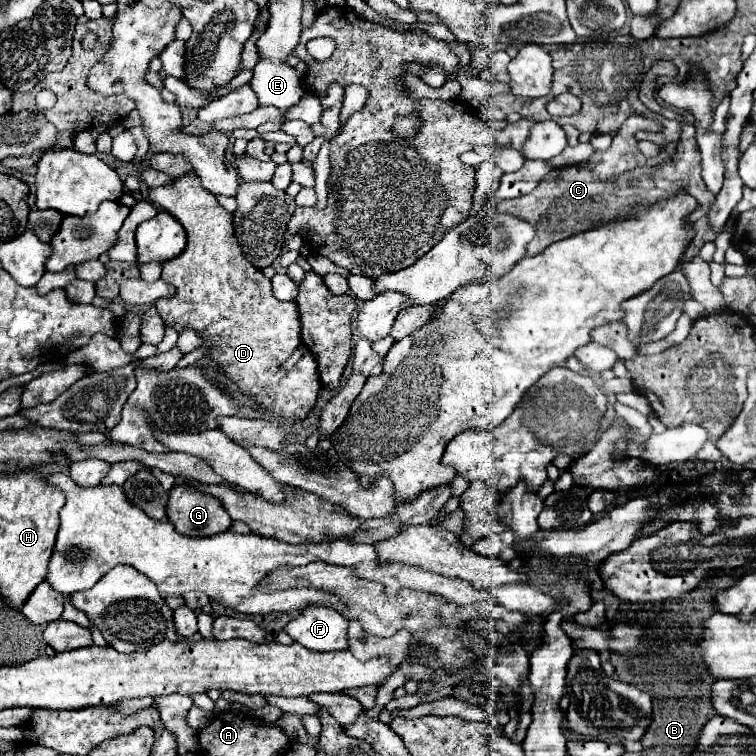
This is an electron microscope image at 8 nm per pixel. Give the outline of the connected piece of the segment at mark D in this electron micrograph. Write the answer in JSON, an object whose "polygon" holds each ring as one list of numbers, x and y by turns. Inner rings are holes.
{"polygon":[[188,172,188,174,182,174,182,176,178,176,178,178,174,178,170,184,166,184,166,186,158,186,158,188,150,188,148,190,148,200,154,204,154,206,158,206,158,208,162,208,162,210,166,210,168,214,172,214,182,226,184,226,184,230,186,230,186,238,188,238,188,242,186,242,186,248,182,250,182,254,178,254,176,258,172,258,172,260,168,260,168,262,164,262,162,264,162,278,166,280,166,282,172,282,172,286,176,288,176,294,172,296,172,298,160,298,154,306,156,306,156,310,162,314,162,318,166,320,166,324,168,326,174,326,176,330,194,330,194,332,198,332,198,334,202,334,204,336,204,344,212,344,214,348,210,350,210,360,220,368,220,370,224,370,226,372,226,376,244,392,244,394,252,394,252,396,256,396,256,400,258,400,258,404,262,406,262,408,266,408,266,410,270,410,270,412,274,412,276,416,286,416,286,418,292,418,294,422,300,422,302,418,306,418,306,414,308,414,308,410,314,406,314,402,316,402,316,396,318,396,318,390,320,390,320,378,318,378,318,368,316,368,316,360,314,360,314,356,312,354,306,354,306,356,302,356,300,360,298,360,298,364,290,370,290,372,284,372,280,366,282,366,282,362,284,360,288,360,292,354,294,354,294,350,300,346,300,318,298,318,298,310,296,310,296,302,278,302,276,298,274,298,274,294,272,294,272,286,270,286,270,280,266,280,264,278,264,274,260,272,260,270,256,270,244,256,242,256,242,250,240,250,240,244,236,242,236,236,234,236,234,218,232,218,232,214,226,210,226,208,220,208,220,204,218,204,218,200,216,200,216,196,212,196,212,194,208,194,208,190,204,190,204,186,200,184,200,178,196,178,196,174,194,172]]}

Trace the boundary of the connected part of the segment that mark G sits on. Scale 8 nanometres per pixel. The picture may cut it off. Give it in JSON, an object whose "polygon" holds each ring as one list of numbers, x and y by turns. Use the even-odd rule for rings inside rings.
{"polygon":[[180,482,170,490,168,520,184,536,214,536,232,526,222,502,202,494,188,482]]}

